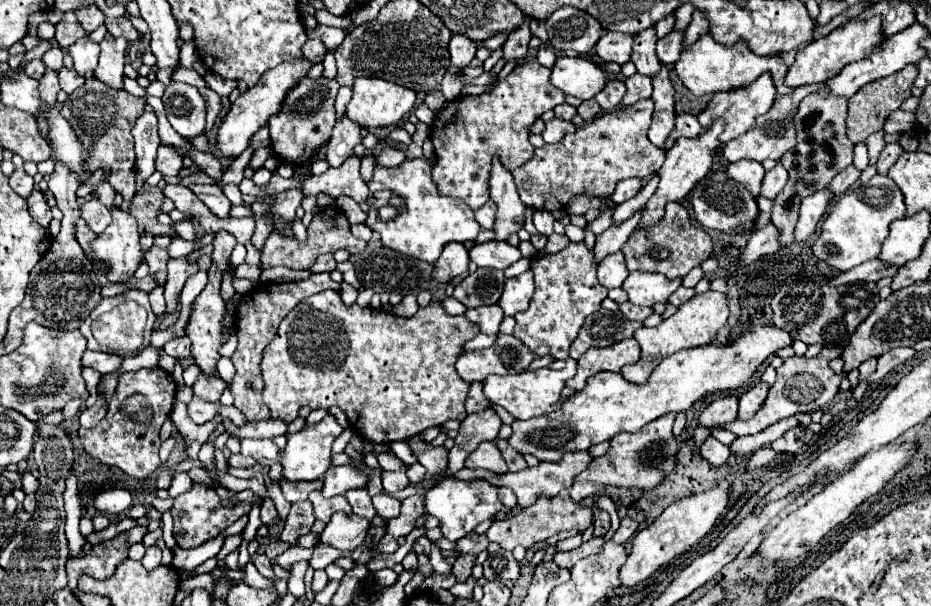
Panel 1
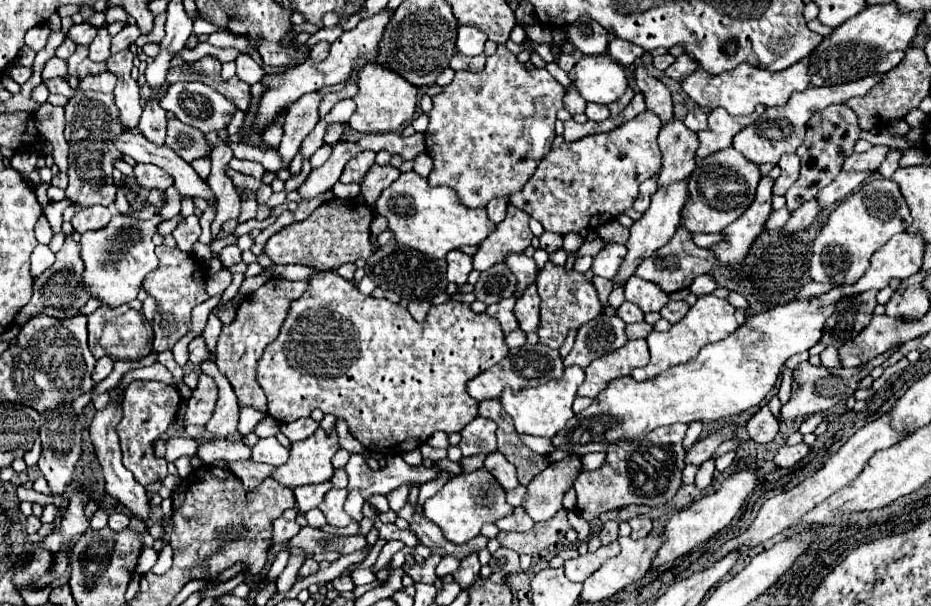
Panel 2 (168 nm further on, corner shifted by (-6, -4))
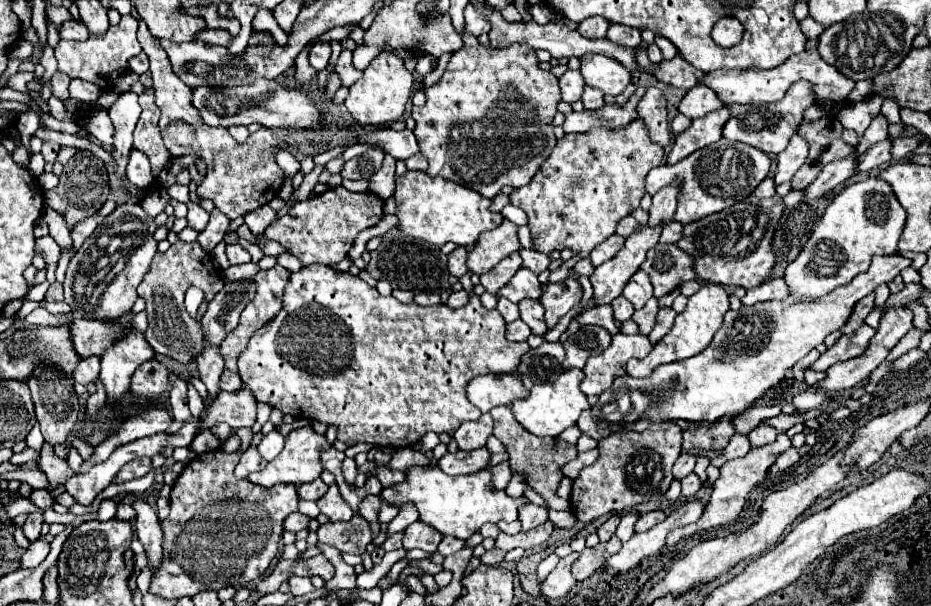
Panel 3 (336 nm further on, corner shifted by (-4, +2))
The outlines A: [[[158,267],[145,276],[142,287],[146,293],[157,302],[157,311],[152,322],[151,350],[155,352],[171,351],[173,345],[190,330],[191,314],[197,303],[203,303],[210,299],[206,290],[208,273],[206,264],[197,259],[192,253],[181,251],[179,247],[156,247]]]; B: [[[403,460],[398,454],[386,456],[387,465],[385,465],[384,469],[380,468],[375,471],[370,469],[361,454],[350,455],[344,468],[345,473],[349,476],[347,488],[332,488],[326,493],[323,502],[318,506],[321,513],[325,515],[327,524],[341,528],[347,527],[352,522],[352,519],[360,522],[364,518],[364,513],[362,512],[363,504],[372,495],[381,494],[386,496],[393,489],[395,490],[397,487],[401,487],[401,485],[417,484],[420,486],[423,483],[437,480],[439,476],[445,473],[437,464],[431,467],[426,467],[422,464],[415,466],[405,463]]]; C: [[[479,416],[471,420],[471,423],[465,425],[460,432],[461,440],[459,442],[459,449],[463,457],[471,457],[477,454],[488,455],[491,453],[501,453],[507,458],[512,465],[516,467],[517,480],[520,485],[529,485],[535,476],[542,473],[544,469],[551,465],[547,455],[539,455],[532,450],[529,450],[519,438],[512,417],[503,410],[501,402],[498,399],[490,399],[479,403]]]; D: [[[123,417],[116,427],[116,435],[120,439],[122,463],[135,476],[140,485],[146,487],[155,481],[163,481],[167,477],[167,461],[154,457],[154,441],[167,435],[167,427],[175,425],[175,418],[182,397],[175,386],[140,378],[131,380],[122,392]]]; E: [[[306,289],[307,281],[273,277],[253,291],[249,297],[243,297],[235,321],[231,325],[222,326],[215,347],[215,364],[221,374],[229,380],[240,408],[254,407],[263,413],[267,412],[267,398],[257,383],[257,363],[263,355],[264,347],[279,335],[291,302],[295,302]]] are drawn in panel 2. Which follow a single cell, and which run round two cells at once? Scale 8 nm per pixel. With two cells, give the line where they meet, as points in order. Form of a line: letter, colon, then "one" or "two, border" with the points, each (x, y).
A: one
B: two, border (347, 488), (343, 507), (352, 518)
C: two, border (479, 416), (490, 418), (497, 426), (495, 439), (498, 450)
D: one
E: one

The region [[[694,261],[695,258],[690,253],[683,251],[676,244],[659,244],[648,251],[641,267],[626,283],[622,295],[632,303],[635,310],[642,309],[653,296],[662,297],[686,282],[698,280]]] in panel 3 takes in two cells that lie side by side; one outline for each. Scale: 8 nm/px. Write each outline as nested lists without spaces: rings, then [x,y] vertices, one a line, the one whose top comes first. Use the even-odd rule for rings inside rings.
[[[659,244],[648,251],[640,269],[649,275],[654,297],[659,298],[686,282],[698,280],[694,261],[676,244]]]
[[[639,268],[626,283],[622,295],[632,303],[635,310],[642,309],[645,303],[654,296],[654,287],[649,275]]]

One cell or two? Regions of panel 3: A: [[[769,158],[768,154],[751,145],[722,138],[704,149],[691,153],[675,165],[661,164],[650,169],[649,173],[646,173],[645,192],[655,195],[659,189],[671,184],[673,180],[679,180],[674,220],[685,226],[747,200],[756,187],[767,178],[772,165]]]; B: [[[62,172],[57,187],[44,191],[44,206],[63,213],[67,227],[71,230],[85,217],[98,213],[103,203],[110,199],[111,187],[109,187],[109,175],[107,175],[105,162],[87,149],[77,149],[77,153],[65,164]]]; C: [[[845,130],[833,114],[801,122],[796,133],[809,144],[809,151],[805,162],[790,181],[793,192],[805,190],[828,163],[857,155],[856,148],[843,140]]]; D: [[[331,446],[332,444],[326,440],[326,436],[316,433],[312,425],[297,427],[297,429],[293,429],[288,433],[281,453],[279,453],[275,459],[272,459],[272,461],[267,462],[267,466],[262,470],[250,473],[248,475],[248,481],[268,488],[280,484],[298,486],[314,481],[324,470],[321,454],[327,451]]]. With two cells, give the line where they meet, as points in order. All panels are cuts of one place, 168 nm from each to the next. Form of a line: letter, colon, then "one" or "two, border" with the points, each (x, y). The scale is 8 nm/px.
A: one
B: one
C: one
D: one

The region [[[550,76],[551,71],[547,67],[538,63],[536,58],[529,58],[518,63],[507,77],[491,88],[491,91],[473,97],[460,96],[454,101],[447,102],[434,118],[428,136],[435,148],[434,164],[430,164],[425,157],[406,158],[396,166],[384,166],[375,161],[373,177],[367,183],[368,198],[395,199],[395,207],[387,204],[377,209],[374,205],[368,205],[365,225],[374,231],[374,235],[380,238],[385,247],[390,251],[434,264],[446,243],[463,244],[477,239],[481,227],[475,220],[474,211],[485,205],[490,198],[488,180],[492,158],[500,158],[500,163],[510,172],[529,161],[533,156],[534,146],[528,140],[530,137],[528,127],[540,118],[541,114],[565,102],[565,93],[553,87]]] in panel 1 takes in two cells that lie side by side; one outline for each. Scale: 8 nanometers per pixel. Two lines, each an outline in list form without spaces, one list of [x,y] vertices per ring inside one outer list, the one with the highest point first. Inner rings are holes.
[[[529,58],[518,63],[507,77],[491,88],[491,91],[473,97],[460,96],[446,103],[446,106],[434,118],[428,136],[435,148],[432,178],[441,195],[464,201],[474,212],[485,205],[490,198],[488,180],[492,158],[500,158],[500,163],[510,172],[531,159],[534,146],[528,140],[530,137],[528,127],[540,118],[541,114],[553,110],[566,99],[563,91],[553,87],[550,76],[551,71],[547,67],[538,63],[536,58]]]
[[[425,157],[404,159],[400,165],[384,166],[375,161],[373,177],[368,185],[369,199],[395,199],[395,207],[387,204],[377,209],[368,205],[365,225],[374,231],[390,251],[410,255],[425,263],[434,264],[446,243],[475,241],[481,227],[469,205],[460,199],[441,195],[432,178],[432,164]]]

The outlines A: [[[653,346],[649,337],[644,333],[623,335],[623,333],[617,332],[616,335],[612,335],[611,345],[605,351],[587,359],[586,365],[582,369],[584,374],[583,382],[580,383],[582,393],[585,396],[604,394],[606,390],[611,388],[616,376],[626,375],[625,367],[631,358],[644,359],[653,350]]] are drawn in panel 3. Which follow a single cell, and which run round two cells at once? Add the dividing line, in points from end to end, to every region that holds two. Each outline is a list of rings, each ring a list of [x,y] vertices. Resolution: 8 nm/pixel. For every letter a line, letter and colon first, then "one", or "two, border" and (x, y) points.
A: one

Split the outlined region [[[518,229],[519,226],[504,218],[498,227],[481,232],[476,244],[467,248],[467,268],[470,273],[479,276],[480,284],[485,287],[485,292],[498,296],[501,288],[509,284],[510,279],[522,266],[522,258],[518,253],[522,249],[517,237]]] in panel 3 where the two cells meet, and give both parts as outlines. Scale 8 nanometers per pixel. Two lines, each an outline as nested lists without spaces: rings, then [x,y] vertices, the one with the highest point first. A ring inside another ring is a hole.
[[[504,218],[498,227],[481,232],[476,244],[467,248],[466,265],[470,273],[481,276],[512,253],[521,250],[518,229],[519,226]]]
[[[514,252],[499,264],[495,265],[490,271],[486,271],[479,276],[480,284],[485,287],[485,292],[498,296],[501,288],[509,284],[510,279],[517,273],[522,266],[520,253]]]

